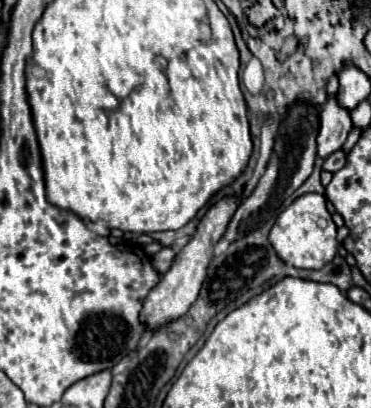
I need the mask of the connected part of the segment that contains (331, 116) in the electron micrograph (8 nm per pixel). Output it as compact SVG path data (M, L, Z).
M328 97L320 111L320 133L318 133L318 155L326 159L334 151L338 151L348 133L352 131L352 119L348 111L338 107L336 97Z

